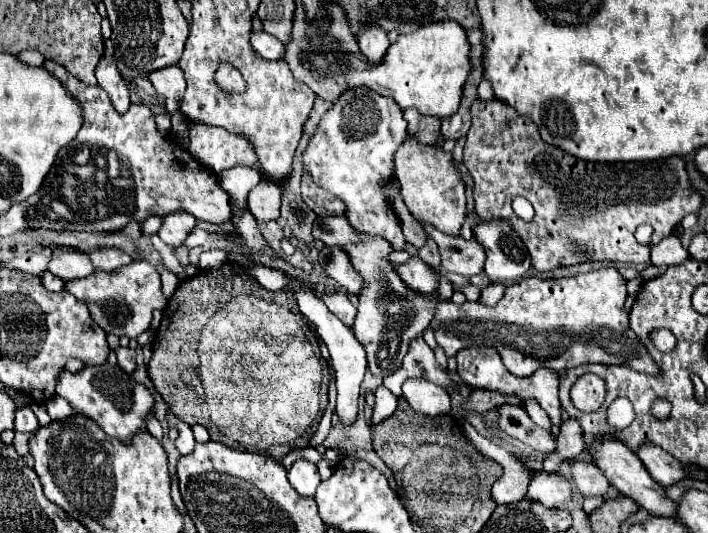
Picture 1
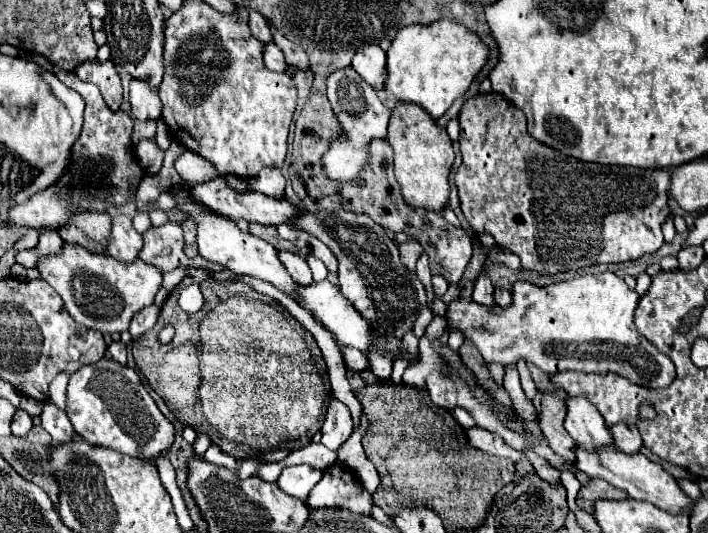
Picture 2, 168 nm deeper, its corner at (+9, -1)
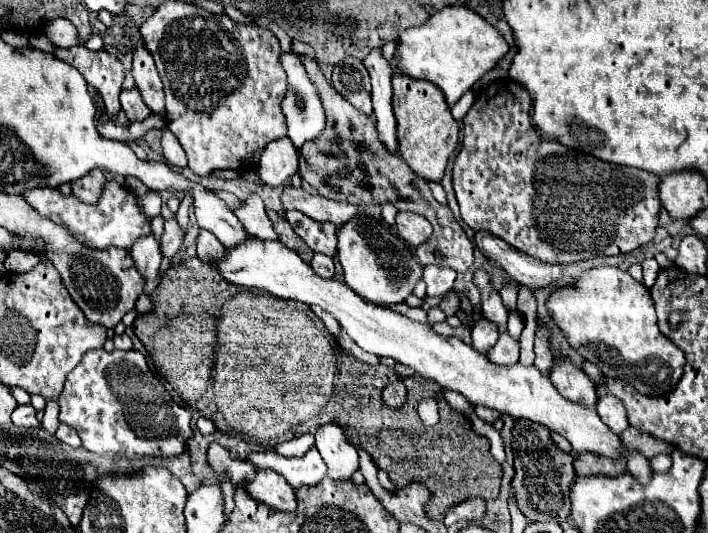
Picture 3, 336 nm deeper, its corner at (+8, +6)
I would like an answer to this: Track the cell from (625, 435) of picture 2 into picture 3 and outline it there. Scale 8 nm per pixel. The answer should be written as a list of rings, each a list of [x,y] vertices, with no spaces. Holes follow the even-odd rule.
[[[599,396],[599,400],[597,400],[597,414],[601,416],[601,420],[615,434],[621,434],[629,426],[627,414],[625,414],[625,406],[615,396]]]

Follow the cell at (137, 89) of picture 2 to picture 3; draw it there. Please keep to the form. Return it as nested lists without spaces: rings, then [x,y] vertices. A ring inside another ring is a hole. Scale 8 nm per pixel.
[[[137,88],[121,92],[121,110],[125,112],[125,118],[129,122],[141,122],[149,116],[149,108],[145,106]]]

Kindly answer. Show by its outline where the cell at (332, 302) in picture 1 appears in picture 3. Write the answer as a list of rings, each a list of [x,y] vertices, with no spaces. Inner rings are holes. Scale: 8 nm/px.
[[[249,194],[249,198],[245,202],[241,202],[233,214],[241,220],[243,228],[255,236],[255,238],[263,238],[263,240],[271,240],[271,238],[277,238],[273,226],[271,226],[271,220],[267,218],[265,214],[265,206],[263,206],[263,200],[257,196],[257,194]]]

